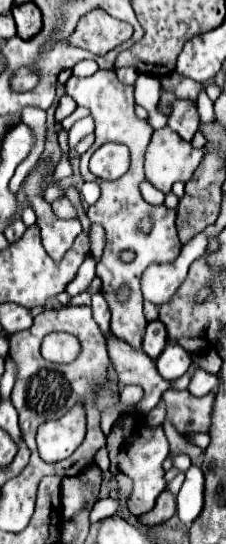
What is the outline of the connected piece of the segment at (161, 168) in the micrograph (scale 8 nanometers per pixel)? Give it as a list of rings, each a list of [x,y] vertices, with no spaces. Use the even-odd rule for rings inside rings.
[[[162,127],[162,129],[156,129],[152,139],[150,139],[150,145],[146,149],[146,179],[160,191],[164,193],[170,193],[172,185],[176,181],[190,181],[196,167],[200,165],[202,157],[204,157],[204,149],[194,149],[188,141],[184,141],[182,137],[178,137],[178,133],[174,133],[170,127]]]

